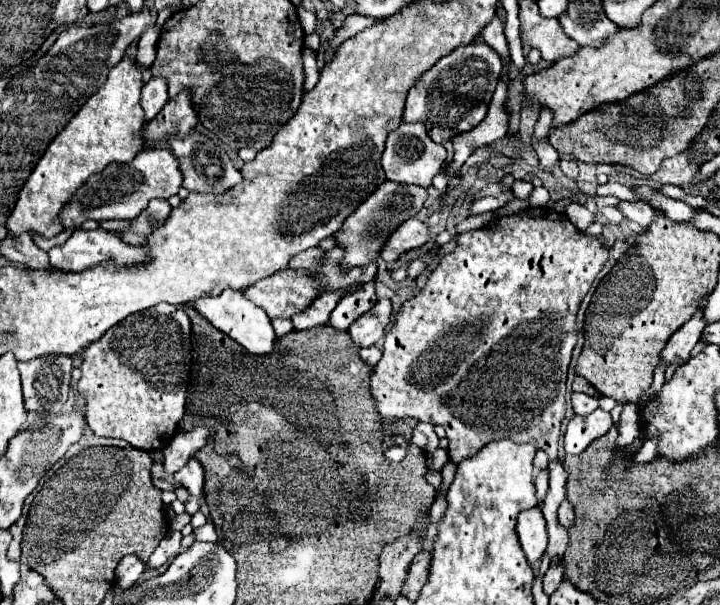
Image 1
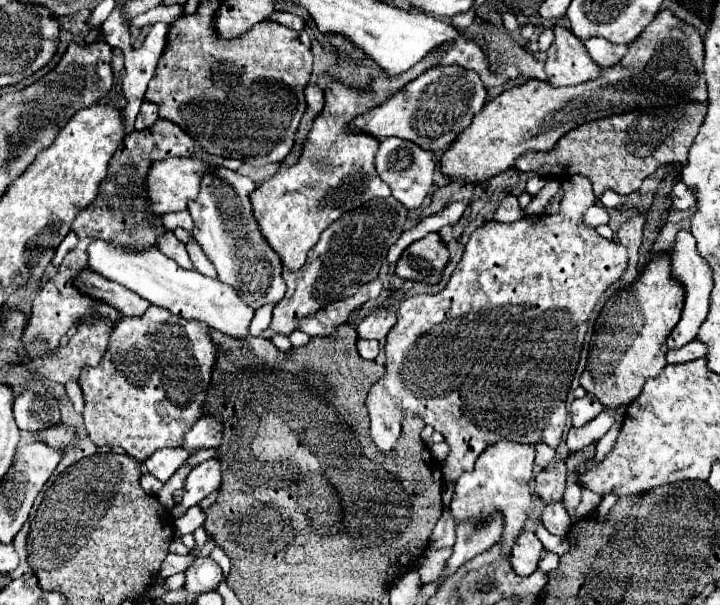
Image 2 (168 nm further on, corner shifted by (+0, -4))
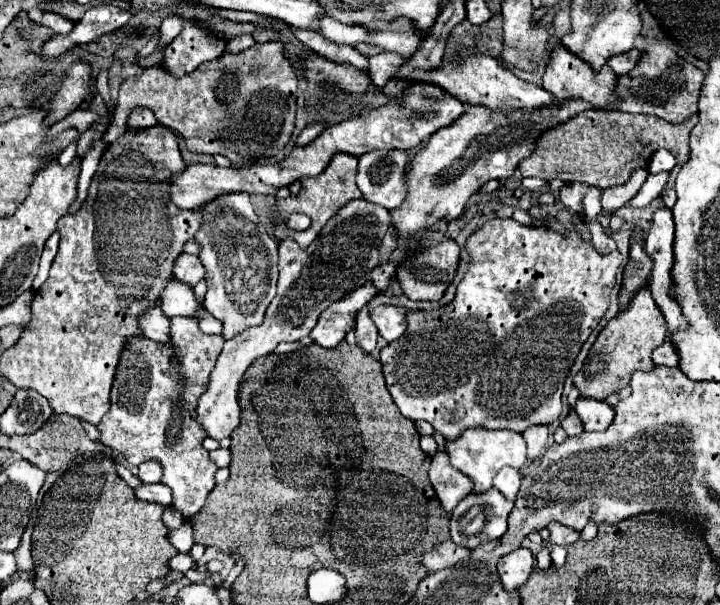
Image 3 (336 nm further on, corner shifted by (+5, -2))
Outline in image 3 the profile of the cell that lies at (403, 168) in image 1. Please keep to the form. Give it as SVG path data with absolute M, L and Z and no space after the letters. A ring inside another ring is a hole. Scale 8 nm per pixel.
M389 151L389 153L365 153L359 157L357 167L357 187L363 193L363 199L373 201L385 209L395 209L401 205L405 197L405 185L401 185L401 177L409 167L409 157L405 151Z

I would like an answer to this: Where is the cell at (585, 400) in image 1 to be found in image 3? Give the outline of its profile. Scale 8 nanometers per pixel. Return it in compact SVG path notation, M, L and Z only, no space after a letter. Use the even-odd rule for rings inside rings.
M579 399L575 411L581 417L585 431L605 431L615 417L615 409L611 405L593 399Z

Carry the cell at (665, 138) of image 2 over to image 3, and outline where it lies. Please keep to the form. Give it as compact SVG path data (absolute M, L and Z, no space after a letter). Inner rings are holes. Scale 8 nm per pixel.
M587 109L565 123L547 129L531 153L531 157L519 163L523 177L541 179L561 179L565 183L587 183L601 189L623 185L635 167L647 167L651 155L657 149L669 149L679 165L689 159L689 133L697 125L699 117L691 115L679 125L671 125L655 115L631 115L623 111L601 113L597 109Z

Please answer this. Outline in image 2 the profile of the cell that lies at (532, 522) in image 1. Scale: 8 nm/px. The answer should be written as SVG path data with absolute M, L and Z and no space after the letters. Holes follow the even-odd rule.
M522 531L516 537L512 545L512 553L510 553L510 563L514 571L518 571L518 575L534 573L538 569L542 551L544 551L544 545L538 539L538 535L534 531Z

